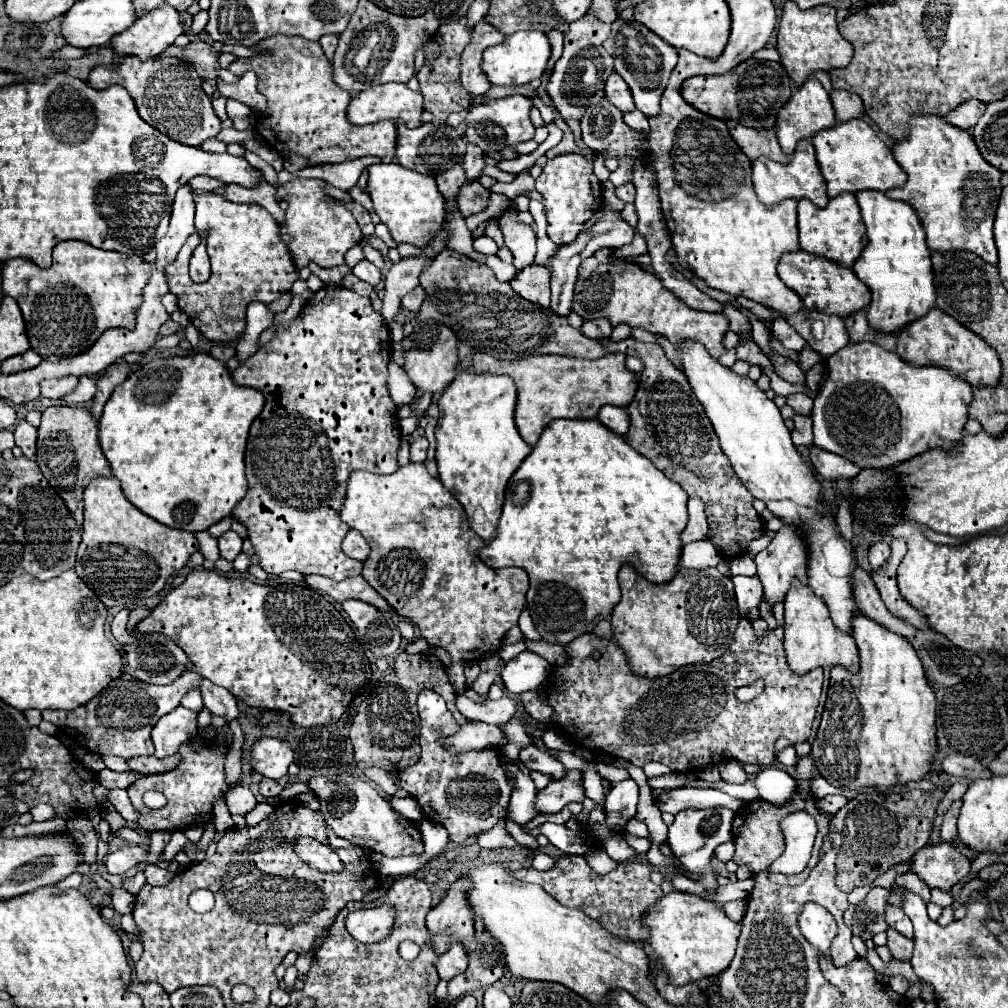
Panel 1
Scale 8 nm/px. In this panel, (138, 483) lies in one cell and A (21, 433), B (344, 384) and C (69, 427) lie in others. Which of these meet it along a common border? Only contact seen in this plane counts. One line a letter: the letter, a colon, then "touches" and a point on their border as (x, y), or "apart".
A: apart
B: touches (248, 435)
C: touches (102, 449)

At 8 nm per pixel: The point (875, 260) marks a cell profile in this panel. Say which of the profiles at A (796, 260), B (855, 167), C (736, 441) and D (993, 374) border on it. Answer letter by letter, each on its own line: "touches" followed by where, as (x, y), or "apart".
A: touches (865, 285)
B: touches (871, 189)
C: apart
D: touches (915, 319)

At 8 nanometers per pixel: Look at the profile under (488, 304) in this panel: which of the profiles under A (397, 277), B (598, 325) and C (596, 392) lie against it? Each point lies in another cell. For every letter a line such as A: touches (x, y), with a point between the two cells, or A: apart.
A: touches (426, 265)
B: touches (586, 335)
C: touches (539, 354)

